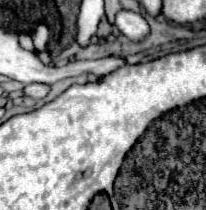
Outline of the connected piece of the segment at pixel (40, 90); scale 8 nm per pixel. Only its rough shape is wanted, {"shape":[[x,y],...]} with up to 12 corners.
{"shape":[[31,83],[25,87],[25,95],[43,99],[49,93],[49,85]]}

